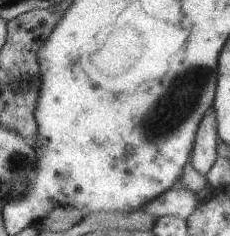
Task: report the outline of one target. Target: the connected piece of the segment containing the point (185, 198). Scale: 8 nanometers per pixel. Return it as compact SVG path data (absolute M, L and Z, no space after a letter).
M165 190L163 194L155 196L149 204L143 206L143 212L155 216L156 219L163 216L176 216L184 219L191 216L191 212L197 208L202 195L190 190Z

